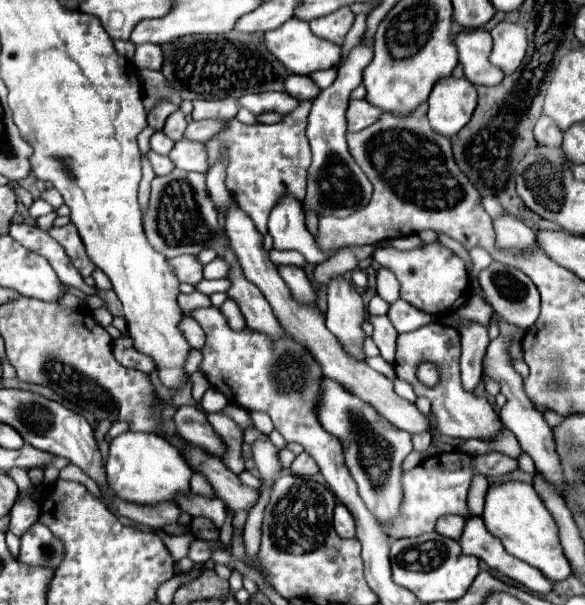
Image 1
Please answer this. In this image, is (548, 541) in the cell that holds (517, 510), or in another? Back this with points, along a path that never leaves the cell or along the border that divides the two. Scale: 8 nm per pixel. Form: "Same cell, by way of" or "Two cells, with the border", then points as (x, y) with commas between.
Same cell, by way of (528, 529)

